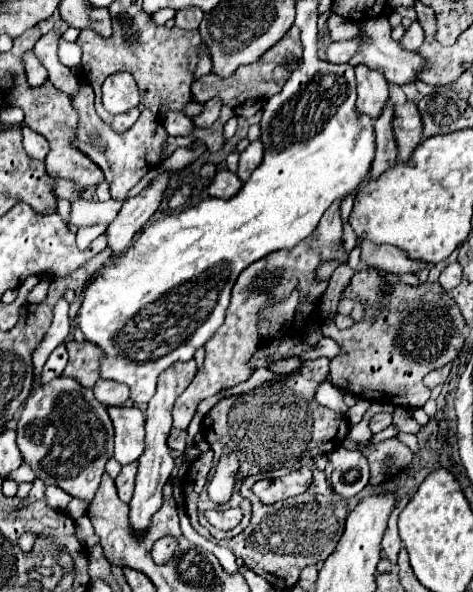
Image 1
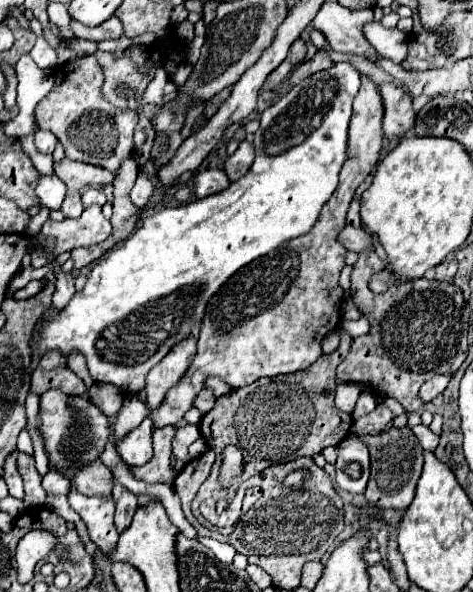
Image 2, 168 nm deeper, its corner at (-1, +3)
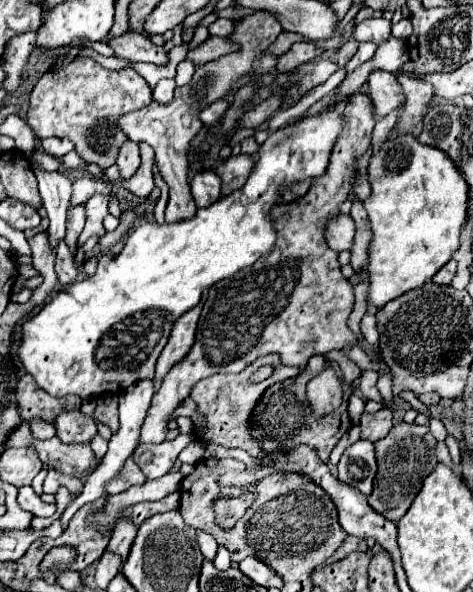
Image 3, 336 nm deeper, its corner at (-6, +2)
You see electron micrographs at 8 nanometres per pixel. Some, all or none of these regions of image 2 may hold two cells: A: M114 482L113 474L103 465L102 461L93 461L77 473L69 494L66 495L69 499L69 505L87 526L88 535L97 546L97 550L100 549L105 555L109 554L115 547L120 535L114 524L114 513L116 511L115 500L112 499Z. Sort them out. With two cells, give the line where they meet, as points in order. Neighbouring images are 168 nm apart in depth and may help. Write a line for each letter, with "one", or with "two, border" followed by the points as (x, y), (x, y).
A: two, border (73, 484), (80, 492), (111, 498)

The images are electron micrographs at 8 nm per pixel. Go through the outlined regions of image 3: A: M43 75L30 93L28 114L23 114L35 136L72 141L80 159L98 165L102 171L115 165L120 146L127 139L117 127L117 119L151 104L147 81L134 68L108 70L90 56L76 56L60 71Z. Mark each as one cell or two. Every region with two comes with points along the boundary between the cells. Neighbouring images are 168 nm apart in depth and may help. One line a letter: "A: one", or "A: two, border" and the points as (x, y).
A: one

